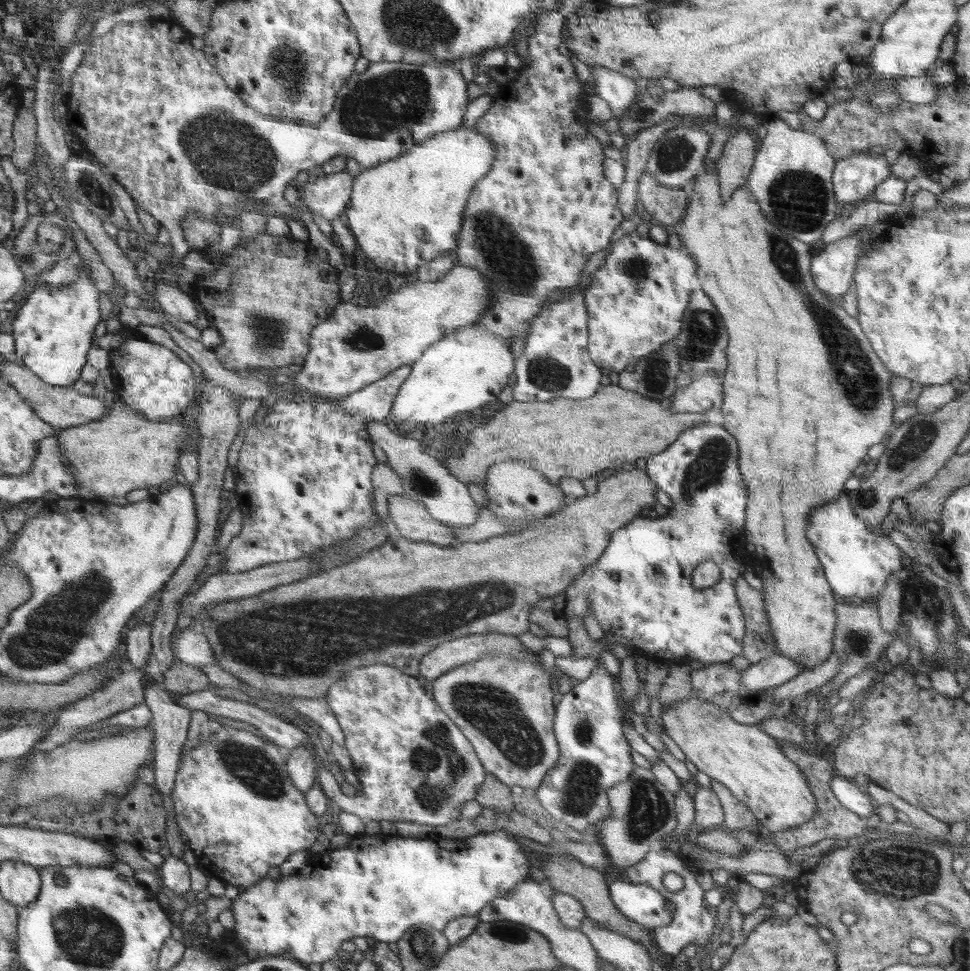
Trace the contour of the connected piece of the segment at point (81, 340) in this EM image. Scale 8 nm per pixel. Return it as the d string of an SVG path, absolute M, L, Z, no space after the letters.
M86 268L71 285L36 287L23 304L18 304L12 320L16 339L16 356L20 356L36 376L49 385L68 386L80 378L80 368L86 364L90 338L100 322L100 292L92 283Z

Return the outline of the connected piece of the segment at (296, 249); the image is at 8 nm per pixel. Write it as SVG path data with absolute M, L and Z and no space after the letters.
M268 232L256 236L256 240L252 240L250 244L244 245L243 247L235 246L234 248L226 251L223 255L219 257L213 257L213 250L215 246L218 246L218 241L216 245L207 246L201 253L216 266L216 270L210 274L200 275L197 281L186 286L187 294L190 291L194 295L194 299L204 307L206 318L209 320L210 326L217 328L217 331L221 334L222 342L212 350L216 355L216 358L220 361L220 364L230 371L234 371L238 374L249 375L248 370L254 370L254 368L271 368L277 370L280 366L290 366L290 364L300 364L302 365L307 354L310 352L310 344L308 340L311 340L310 330L314 332L316 326L323 324L328 317L334 313L336 307L340 306L340 292L338 292L338 272L336 268L330 266L328 261L320 260L318 254L316 254L316 247L310 245L309 243L300 242L298 240L278 240L276 236L270 236Z

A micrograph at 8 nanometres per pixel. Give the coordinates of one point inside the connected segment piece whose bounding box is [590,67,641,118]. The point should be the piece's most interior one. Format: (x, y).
(620, 91)

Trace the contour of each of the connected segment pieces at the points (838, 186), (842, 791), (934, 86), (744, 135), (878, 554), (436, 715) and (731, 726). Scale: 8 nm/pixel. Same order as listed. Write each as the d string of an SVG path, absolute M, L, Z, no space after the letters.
M869 150L836 160L832 180L834 200L839 208L854 201L866 201L866 196L891 176L890 166L884 156L870 154Z
M836 776L830 782L830 789L844 808L862 817L868 818L876 811L876 805L872 798L866 792L860 790L853 780Z
M927 73L918 76L897 78L895 88L902 101L914 104L930 104L936 100L940 84L935 83Z
M739 130L725 142L716 168L722 202L728 202L738 187L748 181L758 145L748 132Z
M846 493L812 509L805 529L825 577L840 600L874 599L884 590L889 576L903 570L901 550L889 536L883 535L883 530L869 529L867 522L852 510Z
M376 664L349 672L329 689L326 701L343 730L353 771L362 785L362 790L354 796L342 794L340 777L334 777L328 771L328 764L317 760L321 766L319 785L334 809L355 814L364 821L415 821L436 827L458 819L464 802L474 799L487 780L487 771L471 741L448 718L447 712L426 694L419 681L418 677L412 677L399 668Z
M694 696L663 710L662 724L686 758L700 772L730 789L769 831L800 826L816 812L816 801L804 775L784 756L779 741L757 725L736 722L716 704L702 702Z

